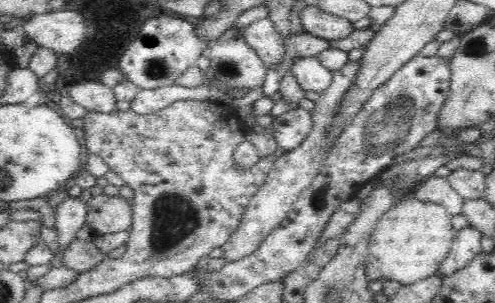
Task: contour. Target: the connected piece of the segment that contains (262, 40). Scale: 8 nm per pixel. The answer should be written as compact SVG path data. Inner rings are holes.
M269 18L253 22L243 32L247 45L259 55L267 70L273 70L283 62L285 40Z

